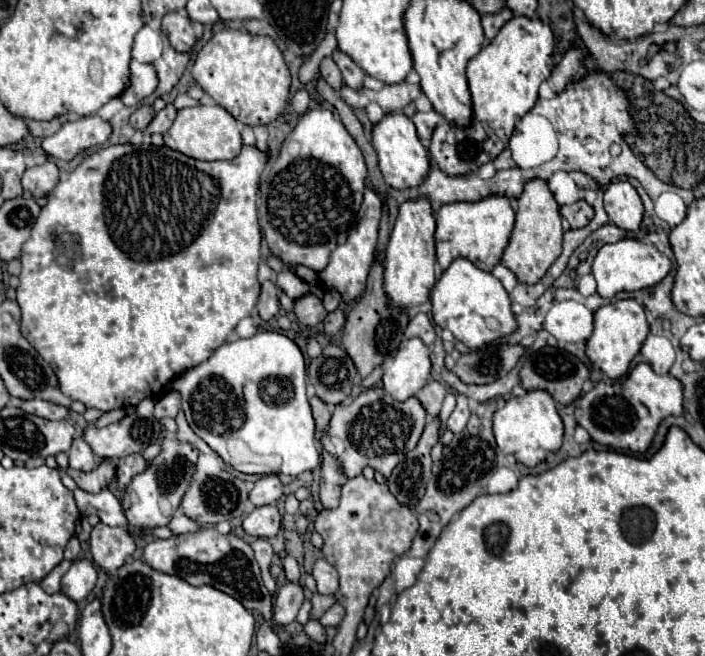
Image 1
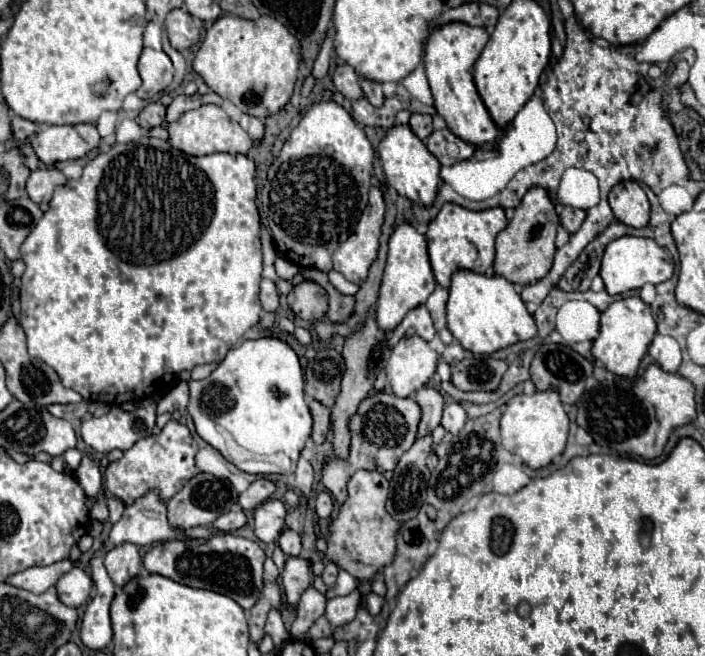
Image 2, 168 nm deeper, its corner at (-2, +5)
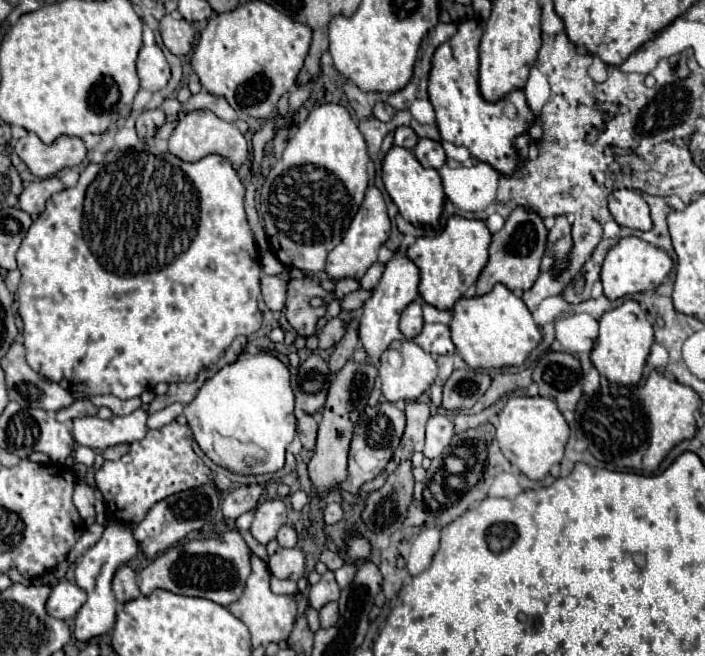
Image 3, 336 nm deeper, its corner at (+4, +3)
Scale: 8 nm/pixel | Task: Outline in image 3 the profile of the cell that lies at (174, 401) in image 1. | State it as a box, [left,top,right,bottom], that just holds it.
[149,368,215,414]

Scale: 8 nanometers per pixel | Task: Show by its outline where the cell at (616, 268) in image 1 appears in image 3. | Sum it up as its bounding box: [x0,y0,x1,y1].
[601,238,673,300]

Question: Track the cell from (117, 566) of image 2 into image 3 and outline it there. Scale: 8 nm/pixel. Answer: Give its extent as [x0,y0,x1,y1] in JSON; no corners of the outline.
[113,566,141,604]

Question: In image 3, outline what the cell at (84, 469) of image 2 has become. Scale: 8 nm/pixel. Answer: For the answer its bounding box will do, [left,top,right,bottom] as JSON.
[73,480,95,526]

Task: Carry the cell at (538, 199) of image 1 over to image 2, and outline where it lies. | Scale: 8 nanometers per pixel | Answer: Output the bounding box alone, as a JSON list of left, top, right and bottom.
[493,186,559,286]

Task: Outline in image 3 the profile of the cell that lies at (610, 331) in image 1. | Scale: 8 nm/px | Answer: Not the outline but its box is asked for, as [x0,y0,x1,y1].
[591,300,653,386]

